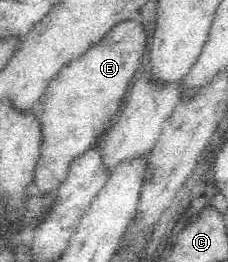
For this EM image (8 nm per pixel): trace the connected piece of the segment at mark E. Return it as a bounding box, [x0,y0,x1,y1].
[31,17,146,193]

